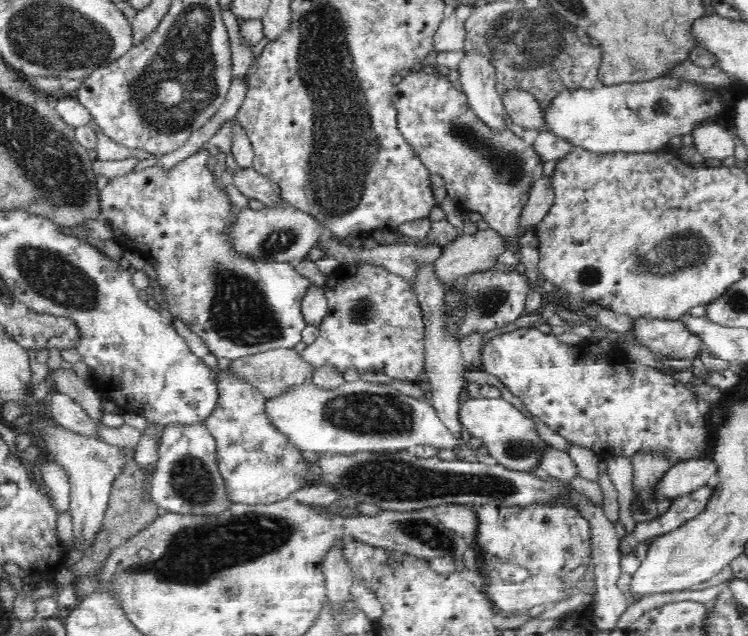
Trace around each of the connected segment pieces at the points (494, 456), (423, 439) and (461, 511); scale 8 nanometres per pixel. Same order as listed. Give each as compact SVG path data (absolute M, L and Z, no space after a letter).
M474 398L460 405L459 417L463 427L471 436L480 438L489 450L487 459L510 470L536 472L544 451L551 446L546 444L536 431L536 422L522 414L512 403L500 398Z
M345 380L334 390L322 390L313 382L304 383L277 398L268 399L265 407L273 425L289 437L292 444L319 454L413 451L418 445L452 450L458 444L430 403L398 392L392 381Z
M440 504L433 507L438 520L446 528L466 537L476 535L478 516L466 504Z

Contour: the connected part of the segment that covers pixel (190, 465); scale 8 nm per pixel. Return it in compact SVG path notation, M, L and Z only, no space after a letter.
M205 423L192 427L164 428L158 448L159 458L152 475L150 497L160 512L175 515L216 515L233 506L226 481L219 470L217 444Z

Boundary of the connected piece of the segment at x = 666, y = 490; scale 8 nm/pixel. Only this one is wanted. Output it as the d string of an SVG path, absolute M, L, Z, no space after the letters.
M713 457L676 463L669 468L669 472L666 472L664 480L657 484L656 503L690 494L704 486L714 474L718 474L718 464Z

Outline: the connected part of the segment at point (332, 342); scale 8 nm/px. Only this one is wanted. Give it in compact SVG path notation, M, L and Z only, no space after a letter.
M360 262L339 266L326 278L322 287L327 298L328 312L319 325L318 339L300 352L304 360L308 360L315 368L331 364L344 373L353 366L361 374L380 372L392 380L415 382L420 374L424 374L426 326L414 282L401 274L390 273L384 265Z

